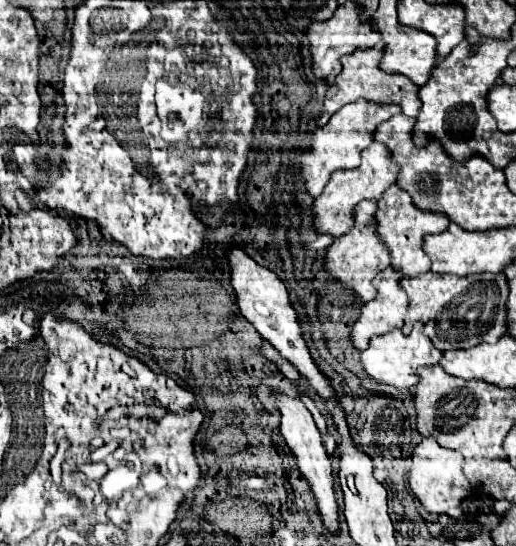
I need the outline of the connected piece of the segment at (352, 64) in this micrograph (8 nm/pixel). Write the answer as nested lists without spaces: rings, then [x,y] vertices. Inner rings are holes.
[[[377,46],[371,50],[357,50],[351,56],[345,56],[345,60],[341,60],[343,70],[333,78],[333,82],[329,84],[327,94],[325,94],[325,102],[323,102],[325,114],[335,114],[345,104],[365,98],[373,104],[399,104],[405,116],[411,116],[411,118],[417,116],[417,112],[421,110],[421,102],[417,98],[419,86],[415,86],[411,80],[405,80],[405,76],[387,74],[387,72],[379,70],[377,62],[381,60],[381,54],[383,54],[383,50]]]

